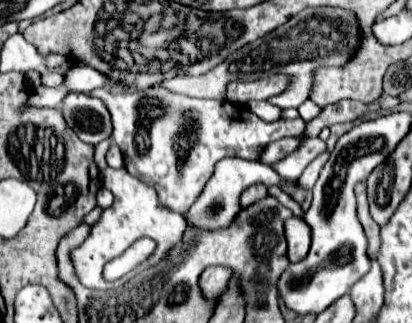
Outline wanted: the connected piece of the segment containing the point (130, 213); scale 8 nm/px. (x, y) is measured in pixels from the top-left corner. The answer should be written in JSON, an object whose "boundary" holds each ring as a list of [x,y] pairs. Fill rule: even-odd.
{"boundary":[[[113,168],[101,170],[101,184],[107,190],[111,190],[115,200],[107,210],[103,210],[101,218],[91,226],[89,236],[83,240],[83,244],[73,248],[69,256],[71,256],[71,262],[77,262],[75,274],[77,274],[77,278],[79,278],[79,282],[83,286],[93,288],[93,290],[111,290],[111,288],[123,286],[125,282],[129,282],[131,278],[135,278],[137,274],[141,274],[143,270],[155,266],[161,258],[165,258],[171,252],[171,248],[183,240],[185,220],[183,220],[181,214],[175,214],[175,212],[171,212],[167,208],[159,208],[155,190],[151,186],[147,186],[145,182],[141,182],[139,178],[127,174],[125,170],[113,170]],[[143,236],[153,238],[157,242],[157,250],[153,252],[153,256],[147,262],[143,262],[141,266],[137,266],[137,270],[129,272],[127,276],[123,276],[117,282],[103,280],[101,270],[103,270],[105,262],[121,256],[135,240],[139,240]]]}

